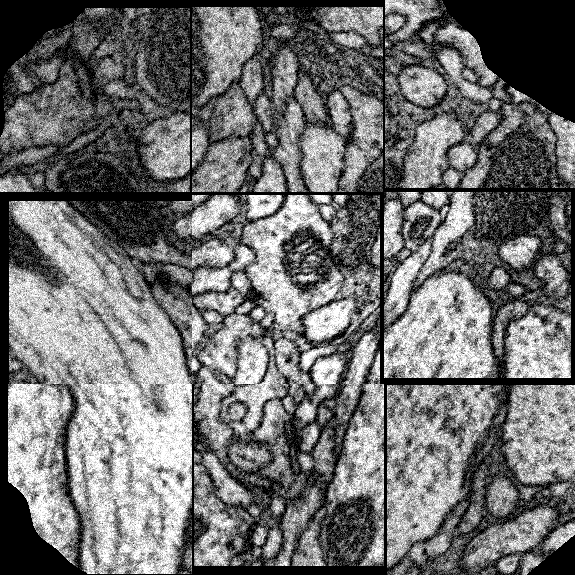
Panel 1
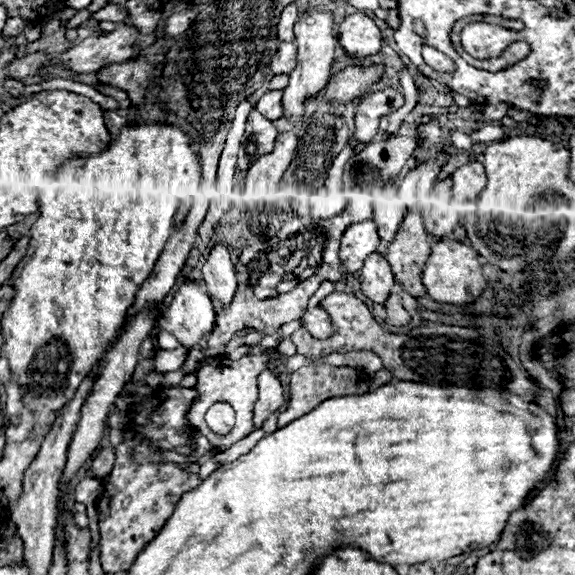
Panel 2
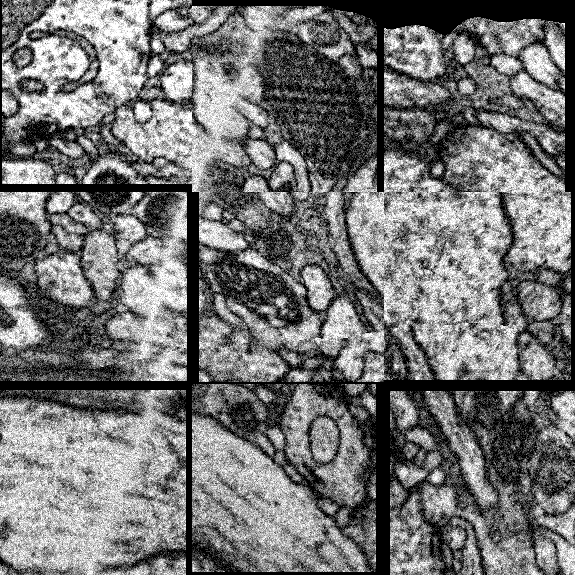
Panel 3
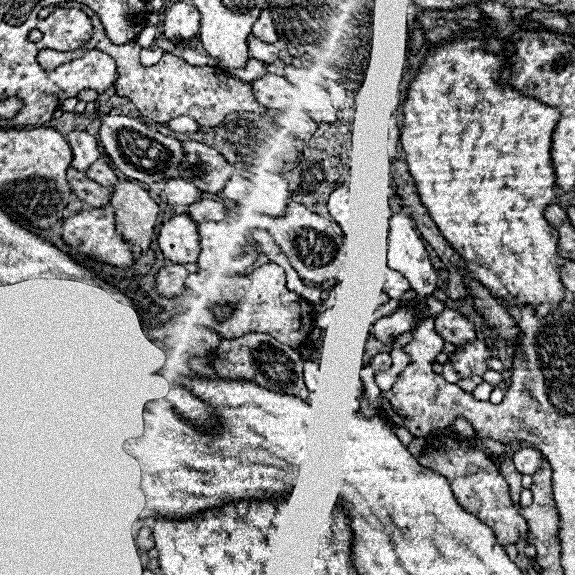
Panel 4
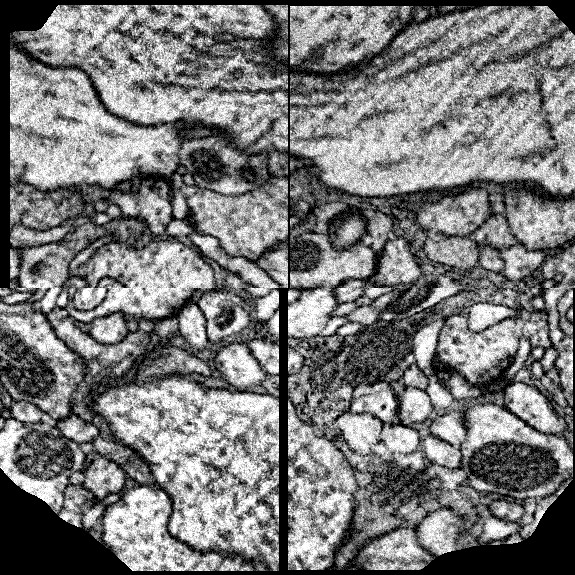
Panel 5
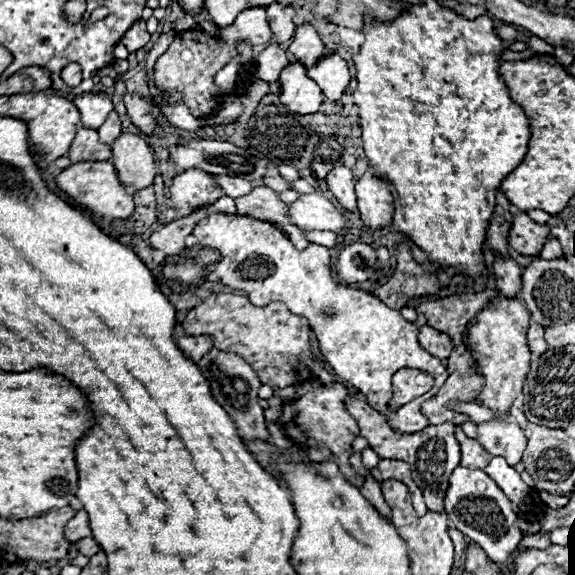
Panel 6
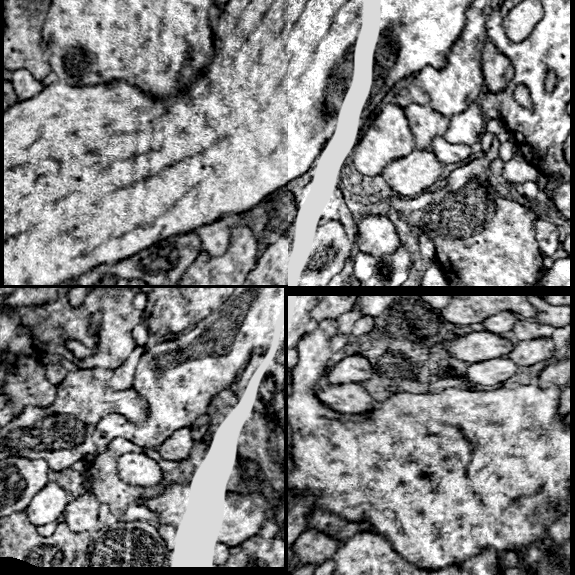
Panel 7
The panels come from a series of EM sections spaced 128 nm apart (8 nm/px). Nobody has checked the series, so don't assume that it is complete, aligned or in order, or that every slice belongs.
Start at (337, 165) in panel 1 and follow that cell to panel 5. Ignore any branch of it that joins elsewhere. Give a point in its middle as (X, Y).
(304, 318)

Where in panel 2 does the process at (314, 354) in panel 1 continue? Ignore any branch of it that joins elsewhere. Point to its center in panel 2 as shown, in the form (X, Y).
(195, 356)

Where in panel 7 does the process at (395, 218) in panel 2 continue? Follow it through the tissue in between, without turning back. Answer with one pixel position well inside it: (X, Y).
(339, 300)

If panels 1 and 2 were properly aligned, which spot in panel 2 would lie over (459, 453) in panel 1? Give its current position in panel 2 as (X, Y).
(43, 252)

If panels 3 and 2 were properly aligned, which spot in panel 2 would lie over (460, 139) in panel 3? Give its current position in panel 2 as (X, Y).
(82, 89)

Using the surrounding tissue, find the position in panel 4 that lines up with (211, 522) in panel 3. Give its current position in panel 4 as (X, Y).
(259, 477)

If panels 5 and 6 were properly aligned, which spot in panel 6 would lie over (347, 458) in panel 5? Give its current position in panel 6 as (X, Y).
(356, 78)

